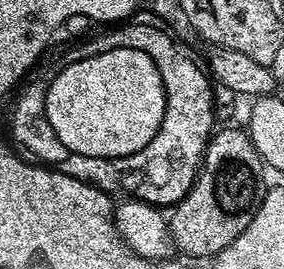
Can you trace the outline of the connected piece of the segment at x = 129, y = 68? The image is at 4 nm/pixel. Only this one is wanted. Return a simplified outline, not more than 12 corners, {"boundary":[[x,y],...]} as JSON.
{"boundary":[[147,53],[85,54],[48,86],[73,156],[132,156],[167,97]]}

